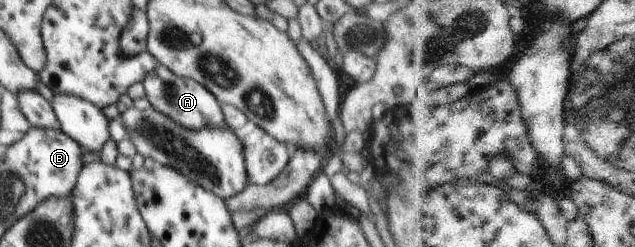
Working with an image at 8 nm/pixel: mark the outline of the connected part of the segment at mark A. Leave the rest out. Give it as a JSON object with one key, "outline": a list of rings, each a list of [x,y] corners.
{"outline":[[[158,64],[145,76],[142,83],[151,106],[187,130],[201,130],[207,126],[209,128],[229,128],[225,124],[223,108],[217,102],[217,98],[213,96],[213,92],[209,92],[198,82],[173,74],[166,66]]]}

